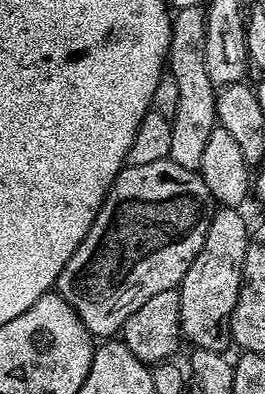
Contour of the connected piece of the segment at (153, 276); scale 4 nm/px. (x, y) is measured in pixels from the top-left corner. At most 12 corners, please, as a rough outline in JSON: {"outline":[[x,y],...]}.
{"outline":[[125,165],[58,293],[89,334],[179,287],[213,213],[199,172]]}

